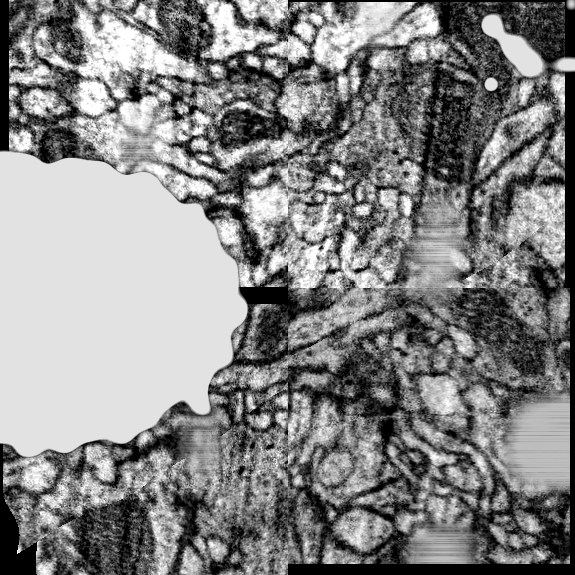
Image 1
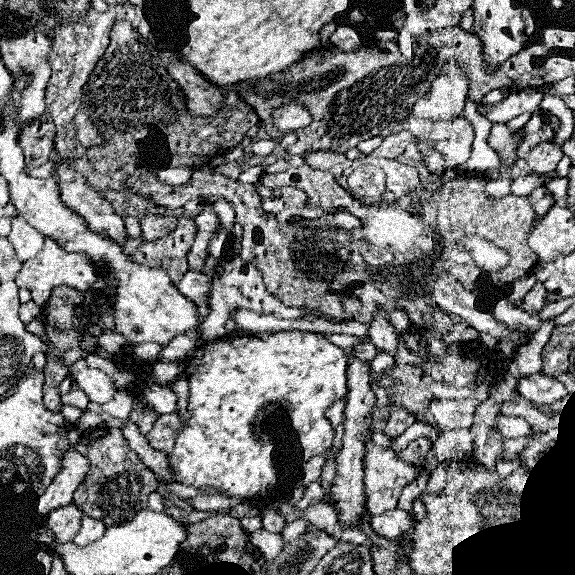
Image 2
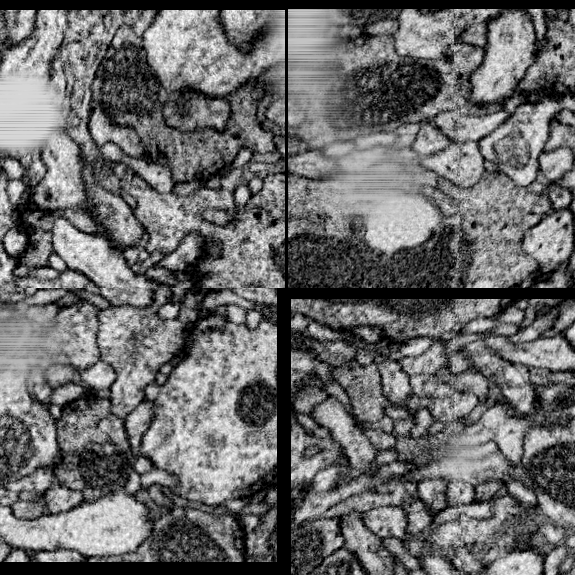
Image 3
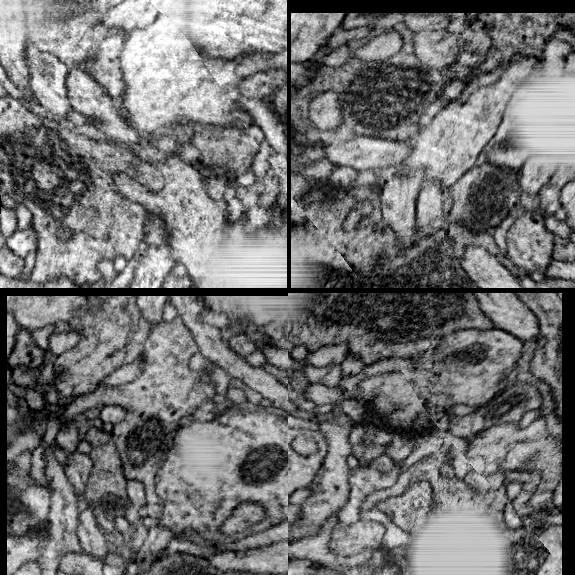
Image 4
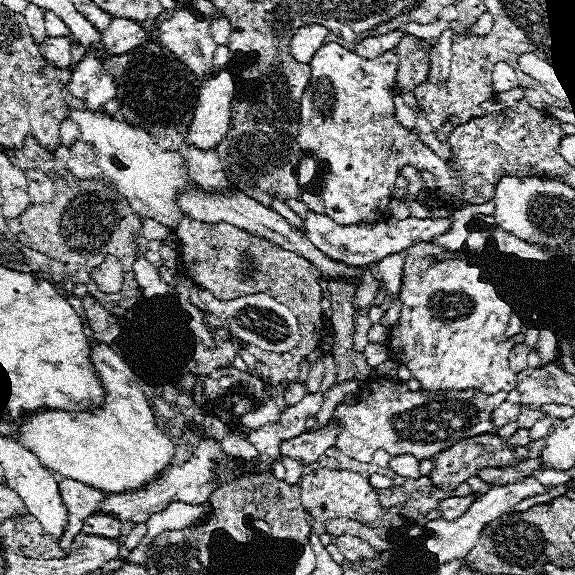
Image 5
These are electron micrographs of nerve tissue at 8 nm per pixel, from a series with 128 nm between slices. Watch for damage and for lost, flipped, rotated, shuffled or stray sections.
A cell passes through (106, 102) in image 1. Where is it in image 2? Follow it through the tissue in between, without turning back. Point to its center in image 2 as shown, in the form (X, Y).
(75, 466)

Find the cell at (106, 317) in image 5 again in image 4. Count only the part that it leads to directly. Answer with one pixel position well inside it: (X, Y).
(261, 86)

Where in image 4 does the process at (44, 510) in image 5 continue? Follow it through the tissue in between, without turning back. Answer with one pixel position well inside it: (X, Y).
(140, 10)

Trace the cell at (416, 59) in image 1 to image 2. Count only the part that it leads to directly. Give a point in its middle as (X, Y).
(90, 136)

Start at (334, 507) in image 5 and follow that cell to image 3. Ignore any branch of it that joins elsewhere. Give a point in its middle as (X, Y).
(75, 335)

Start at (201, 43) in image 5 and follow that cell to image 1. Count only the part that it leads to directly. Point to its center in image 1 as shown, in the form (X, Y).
(365, 531)

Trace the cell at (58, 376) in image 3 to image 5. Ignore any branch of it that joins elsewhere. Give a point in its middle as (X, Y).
(453, 507)

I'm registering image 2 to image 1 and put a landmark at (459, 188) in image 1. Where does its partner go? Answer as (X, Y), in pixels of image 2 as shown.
(207, 95)

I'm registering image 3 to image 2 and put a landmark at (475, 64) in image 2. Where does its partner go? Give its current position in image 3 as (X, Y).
(483, 76)

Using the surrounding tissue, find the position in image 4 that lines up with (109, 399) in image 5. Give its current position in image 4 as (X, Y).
(198, 101)

